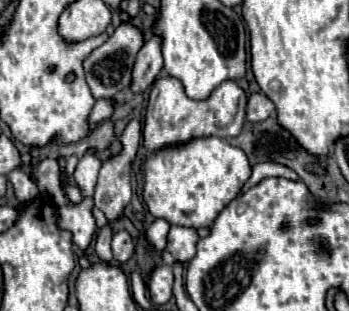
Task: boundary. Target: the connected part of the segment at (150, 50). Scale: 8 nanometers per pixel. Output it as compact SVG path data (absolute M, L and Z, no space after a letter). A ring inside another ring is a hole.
M149 36L149 40L145 42L145 48L141 48L141 52L137 54L137 64L133 68L133 88L143 92L147 90L159 70L163 68L163 54L161 54L161 38L159 36Z

